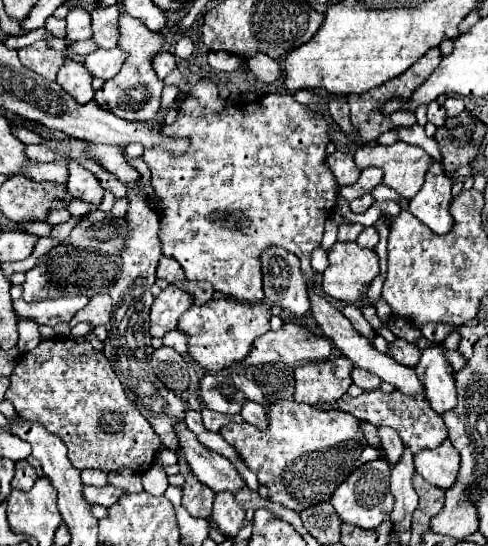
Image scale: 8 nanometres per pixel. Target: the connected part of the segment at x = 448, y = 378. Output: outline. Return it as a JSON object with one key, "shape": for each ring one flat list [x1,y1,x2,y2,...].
{"shape":[[432,344,422,350,416,364,416,374,426,390,426,400,438,414,456,406,456,384,454,370,448,362,448,348,444,344]]}

